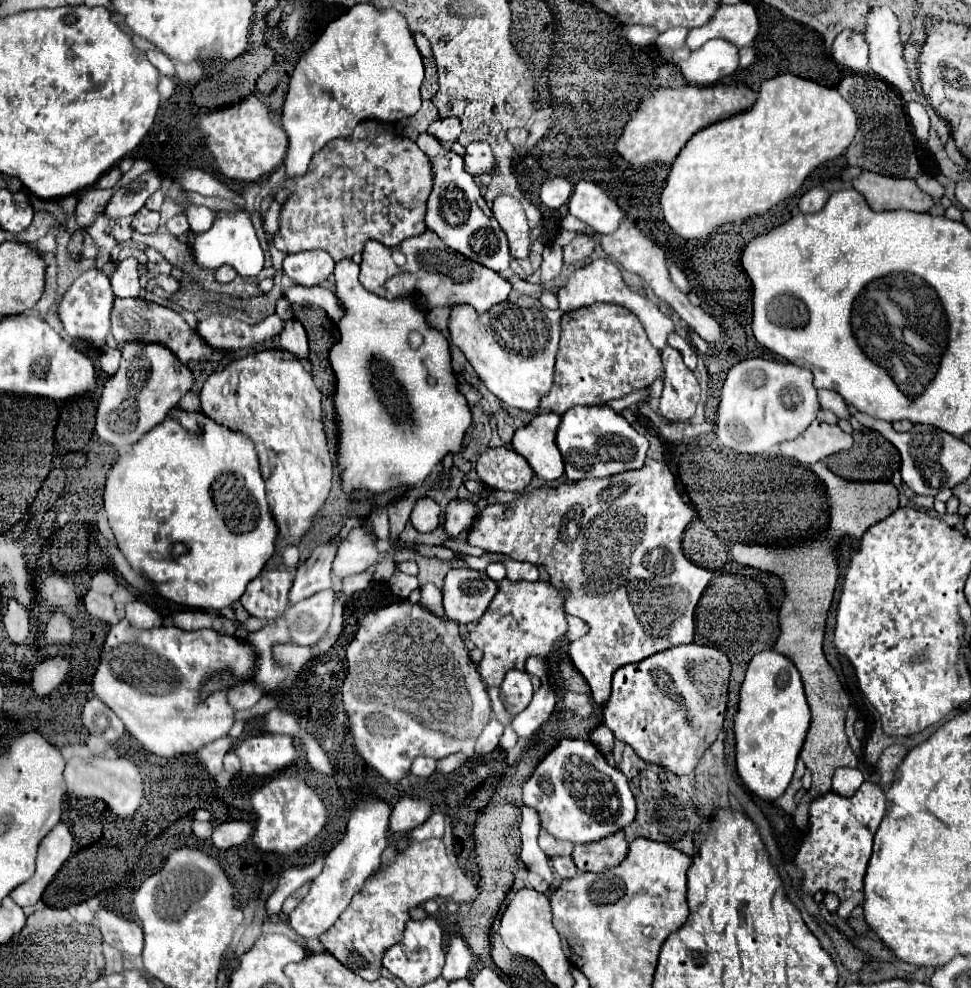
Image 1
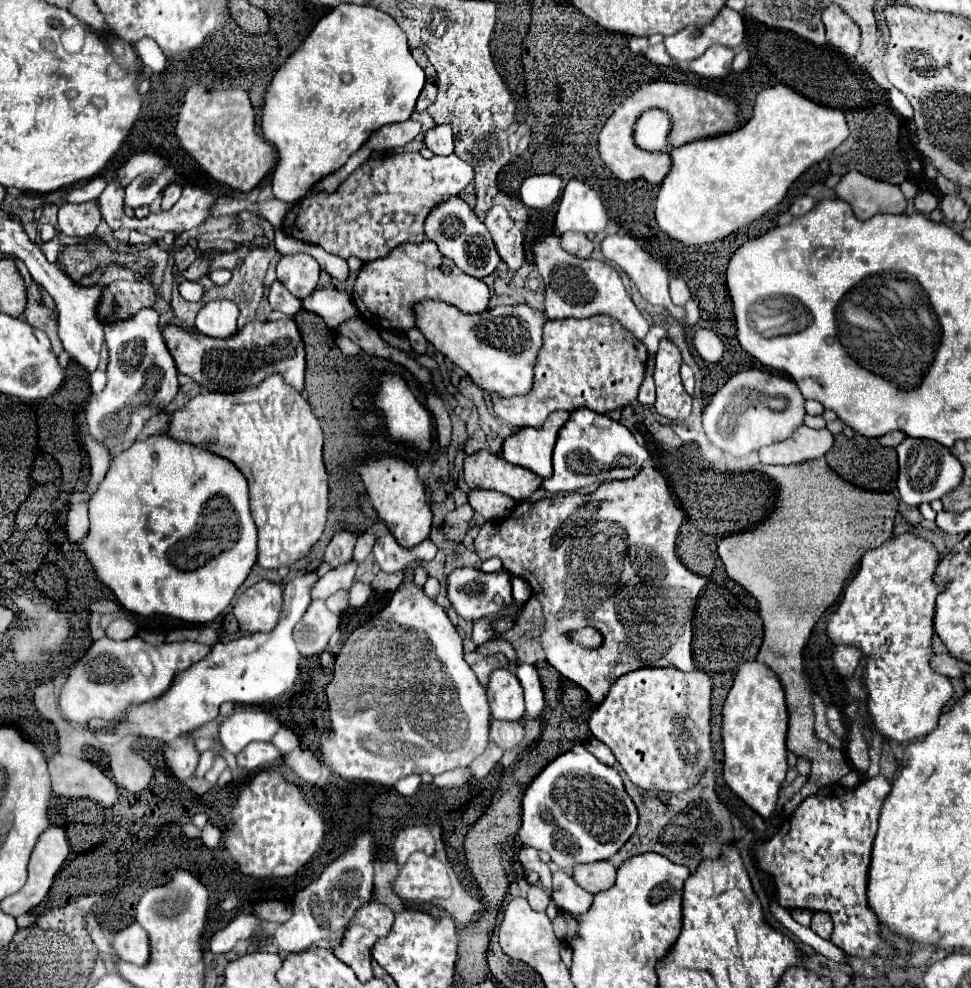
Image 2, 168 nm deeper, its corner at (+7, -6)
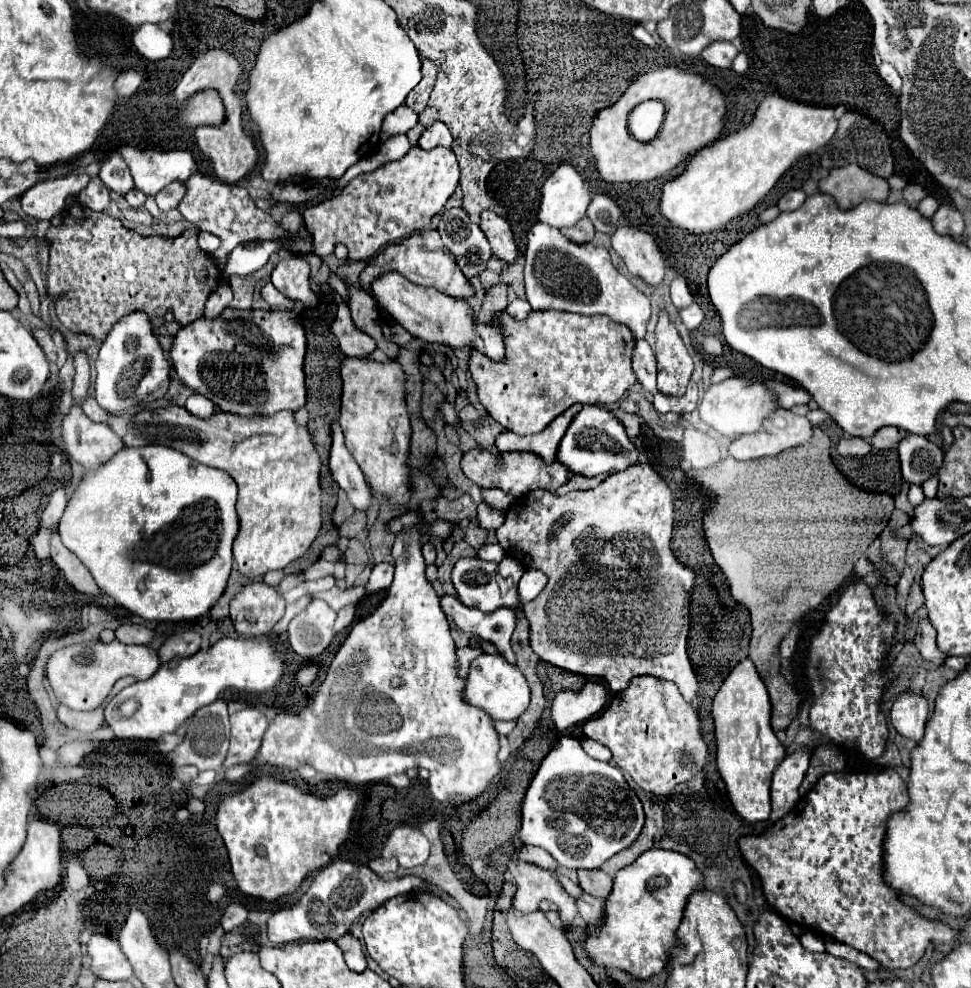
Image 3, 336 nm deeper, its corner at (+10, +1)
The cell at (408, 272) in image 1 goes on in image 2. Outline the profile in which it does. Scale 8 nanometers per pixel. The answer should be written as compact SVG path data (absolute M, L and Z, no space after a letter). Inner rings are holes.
M423 240L419 244L399 244L385 258L363 262L353 288L353 302L359 316L373 328L393 332L411 330L417 320L417 316L413 316L413 306L435 298L457 306L461 312L479 314L489 308L491 296L483 280L459 270L453 260L445 258L431 240Z

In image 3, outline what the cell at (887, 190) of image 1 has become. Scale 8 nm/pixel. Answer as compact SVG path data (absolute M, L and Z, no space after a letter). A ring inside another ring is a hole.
M858 165L832 169L828 177L820 179L818 187L820 187L820 193L832 195L840 209L852 209L862 199L886 201L890 193L886 179L876 177Z

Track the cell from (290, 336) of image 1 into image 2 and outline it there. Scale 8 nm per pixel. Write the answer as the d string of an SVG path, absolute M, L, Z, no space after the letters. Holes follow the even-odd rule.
M291 318L275 322L249 322L229 340L213 340L201 336L197 330L185 330L173 324L163 326L161 334L171 356L175 358L177 370L209 390L233 392L249 384L259 384L265 376L269 376L269 372L281 372L287 384L299 392L303 390L305 350L301 334Z

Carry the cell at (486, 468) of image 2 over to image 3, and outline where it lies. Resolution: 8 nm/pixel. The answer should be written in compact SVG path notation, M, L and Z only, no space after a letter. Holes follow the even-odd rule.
M480 447L464 453L462 471L470 481L480 485L482 489L502 489L504 493L512 497L522 497L534 489L546 489L554 493L558 487L562 487L566 481L572 479L572 471L564 467L560 461L554 461L548 465L536 453L520 453L520 451L494 453L494 451L486 451Z

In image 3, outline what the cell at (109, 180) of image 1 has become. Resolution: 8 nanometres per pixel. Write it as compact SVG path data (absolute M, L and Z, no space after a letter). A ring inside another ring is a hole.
M72 173L60 179L40 181L34 187L30 187L26 195L20 197L22 211L28 217L52 221L52 217L62 213L66 197L78 195L88 185L88 181L90 177L86 173Z

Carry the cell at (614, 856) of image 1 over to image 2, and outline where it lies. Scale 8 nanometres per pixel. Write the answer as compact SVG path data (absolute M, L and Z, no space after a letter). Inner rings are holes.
M599 860L593 864L579 864L573 868L573 880L587 892L597 894L601 890L607 890L615 884L617 868L611 864L611 860Z

